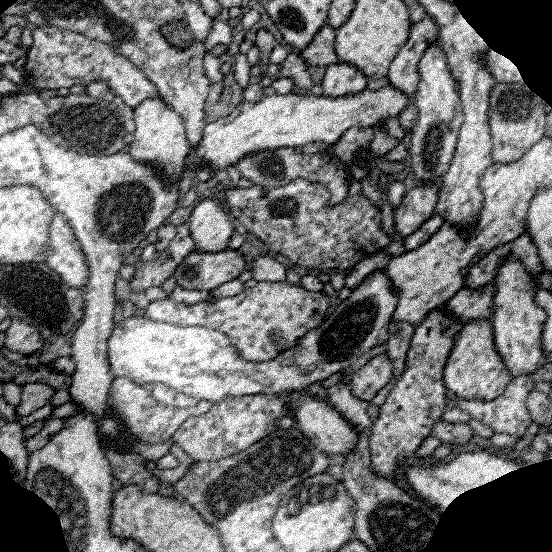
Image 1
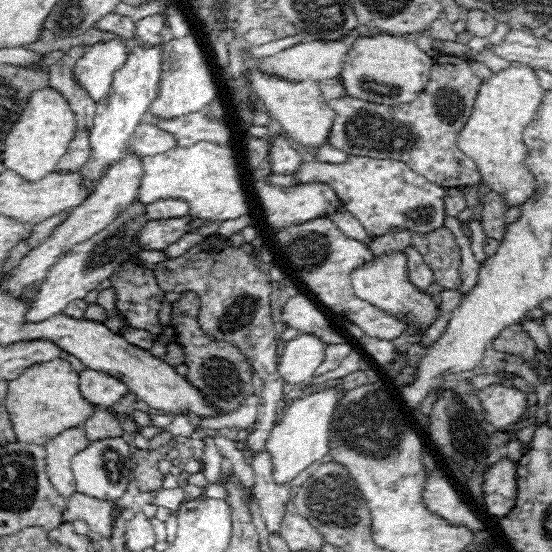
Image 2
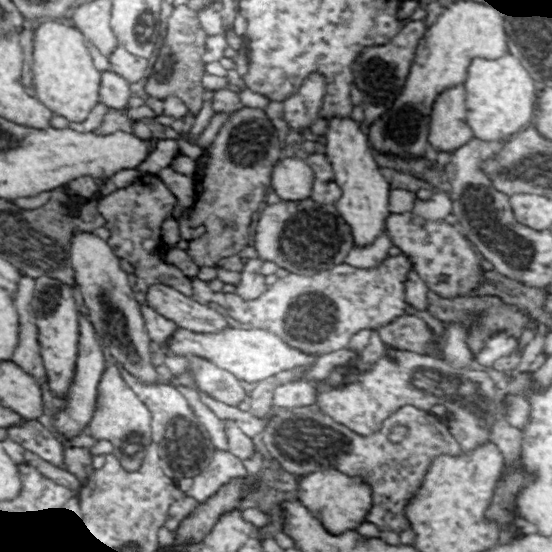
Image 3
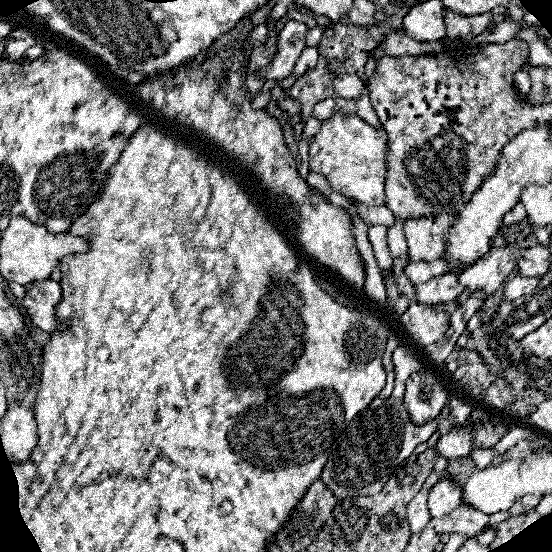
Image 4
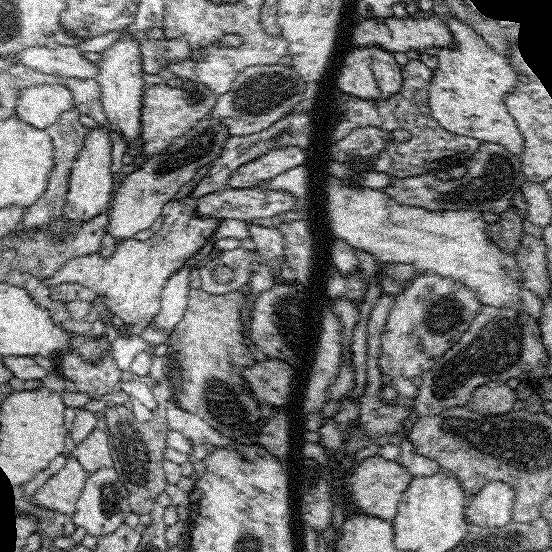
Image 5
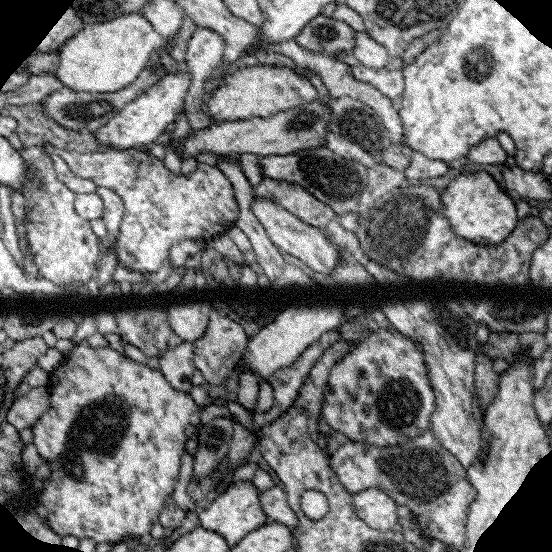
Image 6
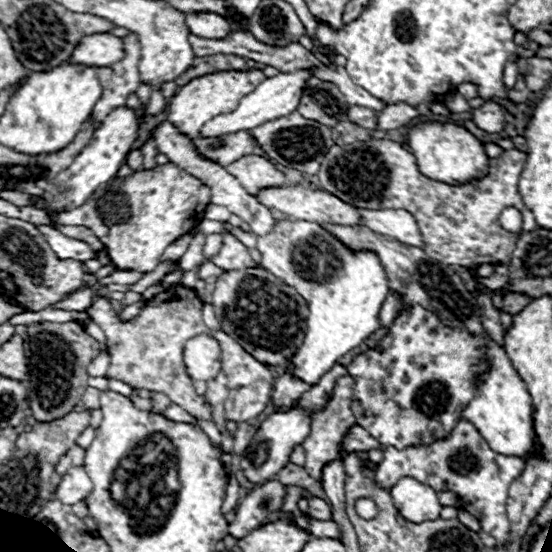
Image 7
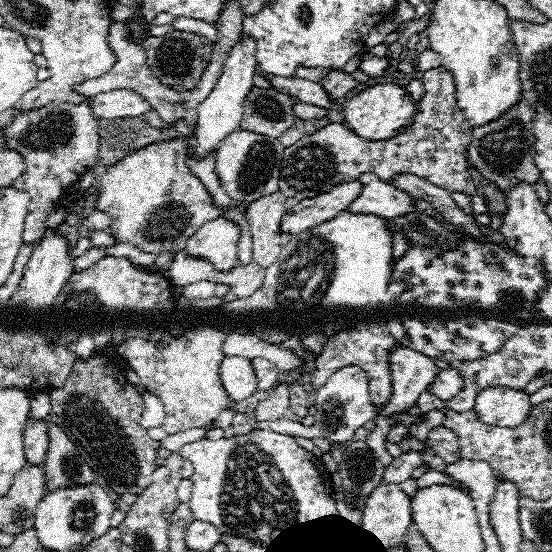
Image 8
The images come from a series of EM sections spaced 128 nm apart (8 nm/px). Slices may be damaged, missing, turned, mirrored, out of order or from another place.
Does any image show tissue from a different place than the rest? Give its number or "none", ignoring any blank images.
4

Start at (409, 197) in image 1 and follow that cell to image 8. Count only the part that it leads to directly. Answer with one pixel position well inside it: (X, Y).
(305, 214)

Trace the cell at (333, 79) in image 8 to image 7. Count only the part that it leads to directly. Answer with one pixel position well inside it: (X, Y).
(395, 116)

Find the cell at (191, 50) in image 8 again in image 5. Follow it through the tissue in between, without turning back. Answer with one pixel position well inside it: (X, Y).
(157, 53)

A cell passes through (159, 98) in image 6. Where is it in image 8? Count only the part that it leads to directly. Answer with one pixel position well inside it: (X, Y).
(49, 269)

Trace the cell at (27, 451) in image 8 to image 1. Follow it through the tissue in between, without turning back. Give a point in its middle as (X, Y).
(343, 77)

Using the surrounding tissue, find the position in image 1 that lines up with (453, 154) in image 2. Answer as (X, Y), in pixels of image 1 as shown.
(205, 496)

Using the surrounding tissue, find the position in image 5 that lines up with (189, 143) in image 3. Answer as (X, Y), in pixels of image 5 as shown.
(159, 375)

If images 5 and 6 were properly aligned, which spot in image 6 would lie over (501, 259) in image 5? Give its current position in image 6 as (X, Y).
(460, 394)

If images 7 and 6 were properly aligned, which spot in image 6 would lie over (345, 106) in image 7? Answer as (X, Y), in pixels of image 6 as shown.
(391, 145)

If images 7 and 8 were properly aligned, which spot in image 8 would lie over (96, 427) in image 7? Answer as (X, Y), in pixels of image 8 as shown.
(187, 475)

